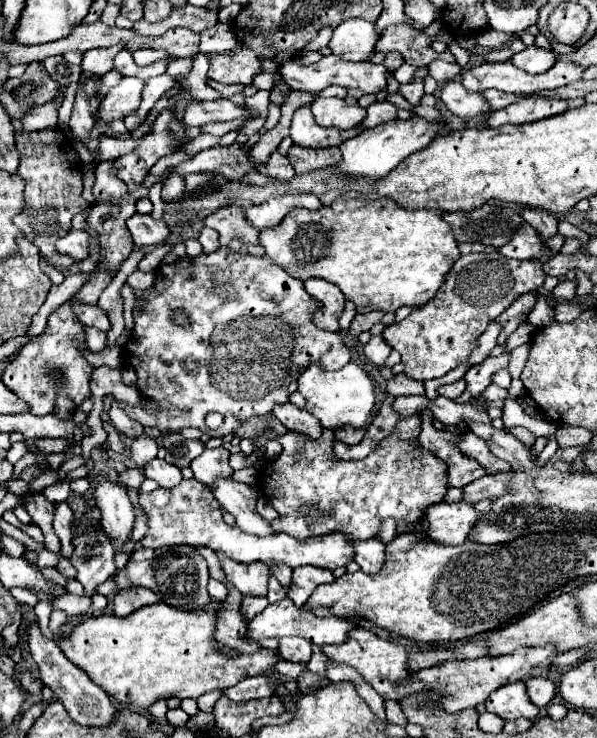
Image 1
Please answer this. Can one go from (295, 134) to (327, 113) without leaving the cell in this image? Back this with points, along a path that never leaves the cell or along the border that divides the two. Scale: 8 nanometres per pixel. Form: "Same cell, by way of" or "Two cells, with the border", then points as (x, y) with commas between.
Two cells, with the border (311, 106), (312, 114), (318, 126), (345, 131), (359, 127)

